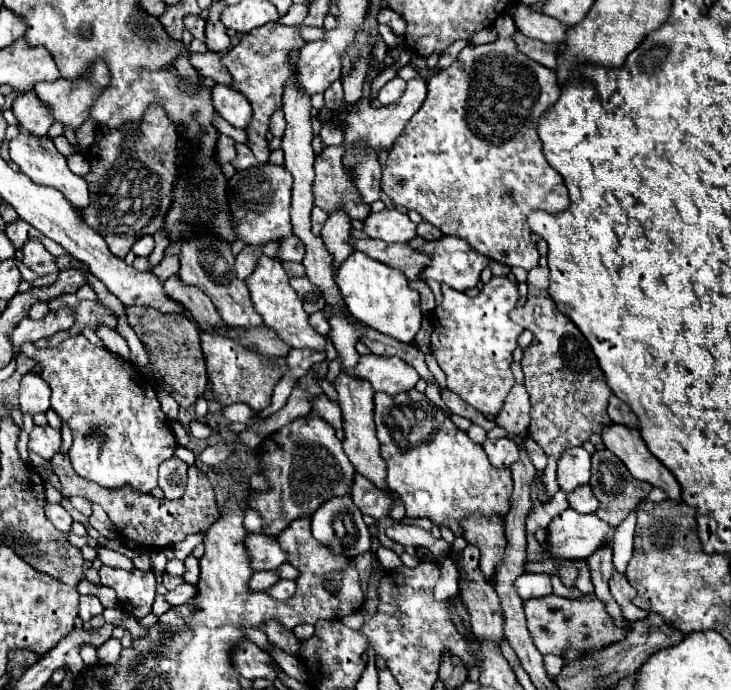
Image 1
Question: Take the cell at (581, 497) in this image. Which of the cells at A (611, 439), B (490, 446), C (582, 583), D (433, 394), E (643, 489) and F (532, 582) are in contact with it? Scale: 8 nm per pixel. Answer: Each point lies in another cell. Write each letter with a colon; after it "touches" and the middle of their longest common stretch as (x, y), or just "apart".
A: apart
B: apart
C: apart
D: apart
E: touches (595, 497)
F: apart

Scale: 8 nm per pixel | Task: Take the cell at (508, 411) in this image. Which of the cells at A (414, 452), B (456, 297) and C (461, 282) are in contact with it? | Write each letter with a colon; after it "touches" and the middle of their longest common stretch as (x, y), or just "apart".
A: apart
B: touches (505, 399)
C: apart

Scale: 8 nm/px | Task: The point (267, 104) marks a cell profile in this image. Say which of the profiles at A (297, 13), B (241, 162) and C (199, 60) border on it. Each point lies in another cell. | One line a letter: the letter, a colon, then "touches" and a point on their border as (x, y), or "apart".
A: touches (287, 25)
B: touches (253, 153)
C: touches (226, 69)

